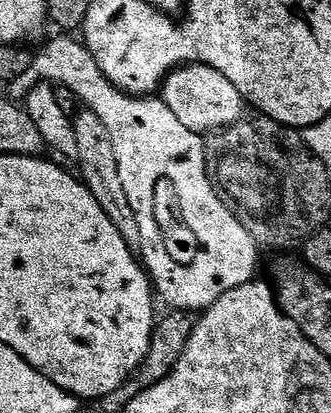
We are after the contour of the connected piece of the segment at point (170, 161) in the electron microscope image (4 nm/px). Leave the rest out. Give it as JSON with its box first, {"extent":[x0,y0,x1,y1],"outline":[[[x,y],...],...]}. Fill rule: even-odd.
{"extent":[30,34,260,313],"outline":[[[59,34],[33,56],[30,75],[40,76],[43,80],[52,80],[55,84],[64,84],[84,109],[90,110],[101,118],[101,123],[113,137],[113,150],[117,154],[117,174],[121,176],[121,186],[125,186],[125,195],[129,198],[129,206],[133,206],[133,214],[137,214],[138,251],[141,263],[147,269],[148,276],[158,299],[163,300],[171,310],[180,312],[202,313],[211,308],[229,290],[237,290],[237,286],[245,286],[256,279],[255,270],[259,264],[260,245],[237,222],[237,218],[227,209],[227,203],[211,184],[207,176],[207,149],[200,133],[187,129],[173,115],[173,110],[165,106],[162,98],[151,96],[130,96],[121,91],[105,74],[101,74],[101,66],[97,66],[97,58],[87,45],[67,34]]]}

